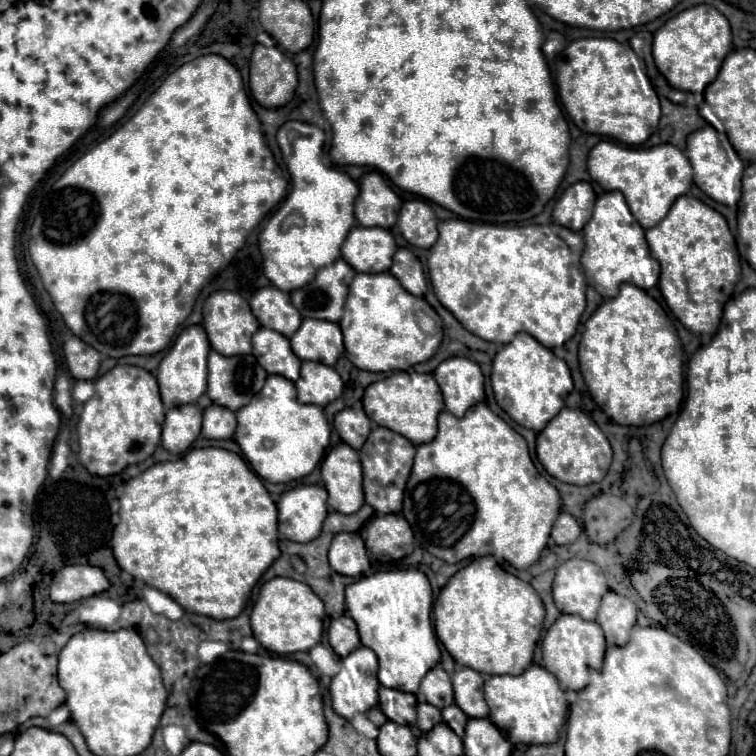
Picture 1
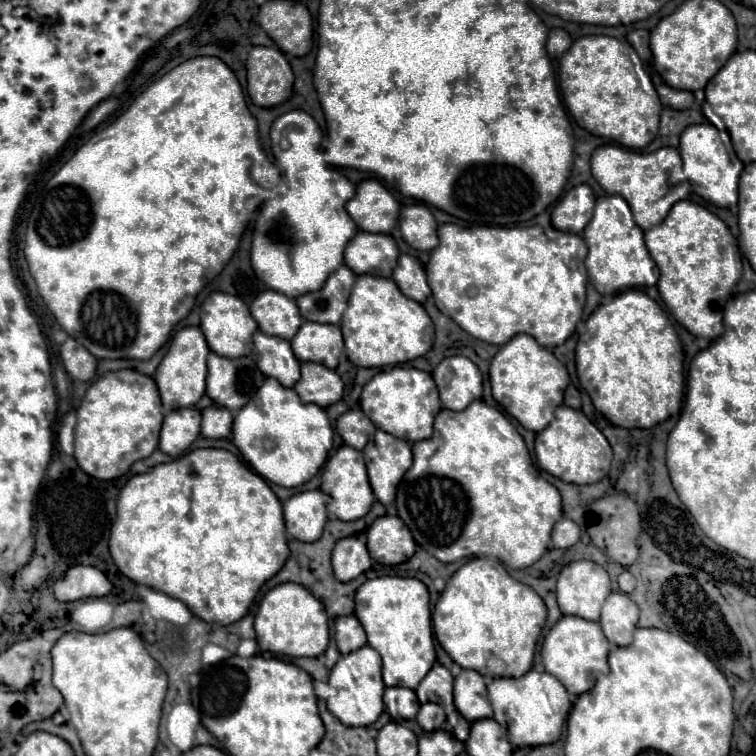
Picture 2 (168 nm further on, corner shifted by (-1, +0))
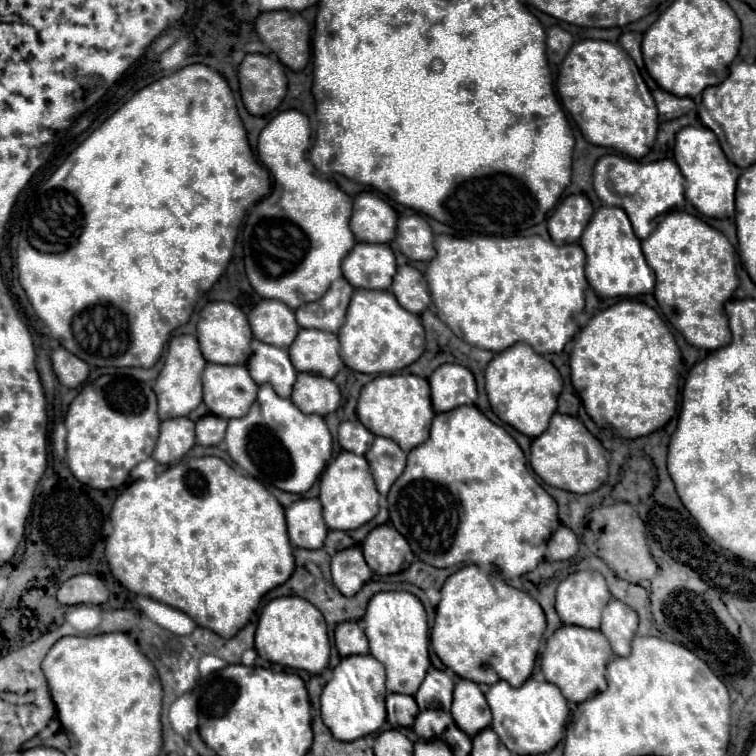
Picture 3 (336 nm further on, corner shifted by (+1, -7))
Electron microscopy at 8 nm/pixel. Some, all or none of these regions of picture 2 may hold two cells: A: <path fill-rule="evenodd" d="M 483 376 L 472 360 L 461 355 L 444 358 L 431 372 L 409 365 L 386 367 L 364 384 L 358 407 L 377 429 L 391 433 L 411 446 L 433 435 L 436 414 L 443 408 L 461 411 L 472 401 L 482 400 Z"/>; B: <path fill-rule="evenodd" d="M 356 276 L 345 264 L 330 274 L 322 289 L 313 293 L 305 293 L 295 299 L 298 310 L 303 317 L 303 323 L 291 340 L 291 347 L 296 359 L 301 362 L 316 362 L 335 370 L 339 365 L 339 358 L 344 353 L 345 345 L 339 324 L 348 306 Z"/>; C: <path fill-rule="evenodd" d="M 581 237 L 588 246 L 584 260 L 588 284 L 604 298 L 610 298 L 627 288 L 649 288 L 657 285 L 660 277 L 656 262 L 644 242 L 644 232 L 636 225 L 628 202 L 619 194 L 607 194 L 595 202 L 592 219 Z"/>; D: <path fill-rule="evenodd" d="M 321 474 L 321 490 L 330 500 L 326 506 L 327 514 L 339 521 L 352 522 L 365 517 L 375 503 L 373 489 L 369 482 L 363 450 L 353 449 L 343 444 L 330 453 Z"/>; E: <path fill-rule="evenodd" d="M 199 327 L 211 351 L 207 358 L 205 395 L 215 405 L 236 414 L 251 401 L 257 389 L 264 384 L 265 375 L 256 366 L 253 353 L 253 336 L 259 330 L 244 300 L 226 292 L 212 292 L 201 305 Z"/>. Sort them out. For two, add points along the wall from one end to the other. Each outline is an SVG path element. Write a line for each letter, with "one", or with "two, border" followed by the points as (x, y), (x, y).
A: two, border (431, 372), (432, 380), (435, 383), (439, 400), (443, 407)
B: two, border (303, 320), (321, 322), (338, 324)
C: one
D: one
E: two, border (211, 352), (227, 357), (252, 355)

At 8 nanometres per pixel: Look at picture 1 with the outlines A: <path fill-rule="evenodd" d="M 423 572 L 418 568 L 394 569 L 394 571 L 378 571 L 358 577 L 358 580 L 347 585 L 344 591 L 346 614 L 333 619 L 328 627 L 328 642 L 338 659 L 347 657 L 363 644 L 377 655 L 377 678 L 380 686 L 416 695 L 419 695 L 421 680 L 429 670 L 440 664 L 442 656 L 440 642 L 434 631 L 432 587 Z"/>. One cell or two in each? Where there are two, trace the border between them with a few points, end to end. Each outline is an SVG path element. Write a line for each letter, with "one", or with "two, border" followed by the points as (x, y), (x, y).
A: two, border (346, 614), (355, 623), (361, 643)

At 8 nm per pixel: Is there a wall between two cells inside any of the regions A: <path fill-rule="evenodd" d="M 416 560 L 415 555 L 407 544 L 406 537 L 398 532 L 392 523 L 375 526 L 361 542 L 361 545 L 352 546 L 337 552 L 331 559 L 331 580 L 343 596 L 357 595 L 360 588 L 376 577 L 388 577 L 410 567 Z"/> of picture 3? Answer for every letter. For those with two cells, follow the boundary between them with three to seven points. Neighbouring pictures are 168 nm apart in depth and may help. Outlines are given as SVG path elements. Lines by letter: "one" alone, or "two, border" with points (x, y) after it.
A: two, border (361, 545), (363, 558), (374, 576)

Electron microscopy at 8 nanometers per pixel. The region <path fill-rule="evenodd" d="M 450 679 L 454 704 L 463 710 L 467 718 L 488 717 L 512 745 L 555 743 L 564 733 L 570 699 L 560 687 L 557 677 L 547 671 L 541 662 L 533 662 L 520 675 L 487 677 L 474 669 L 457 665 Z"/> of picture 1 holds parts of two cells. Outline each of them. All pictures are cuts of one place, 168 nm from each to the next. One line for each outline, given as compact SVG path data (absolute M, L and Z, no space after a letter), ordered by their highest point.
M533 662L520 675L485 677L484 696L489 708L488 719L493 721L512 745L555 743L564 733L570 699L560 687L557 677L547 671L541 662Z
M457 665L450 679L454 690L454 704L463 710L467 718L488 717L489 708L484 696L485 675Z

